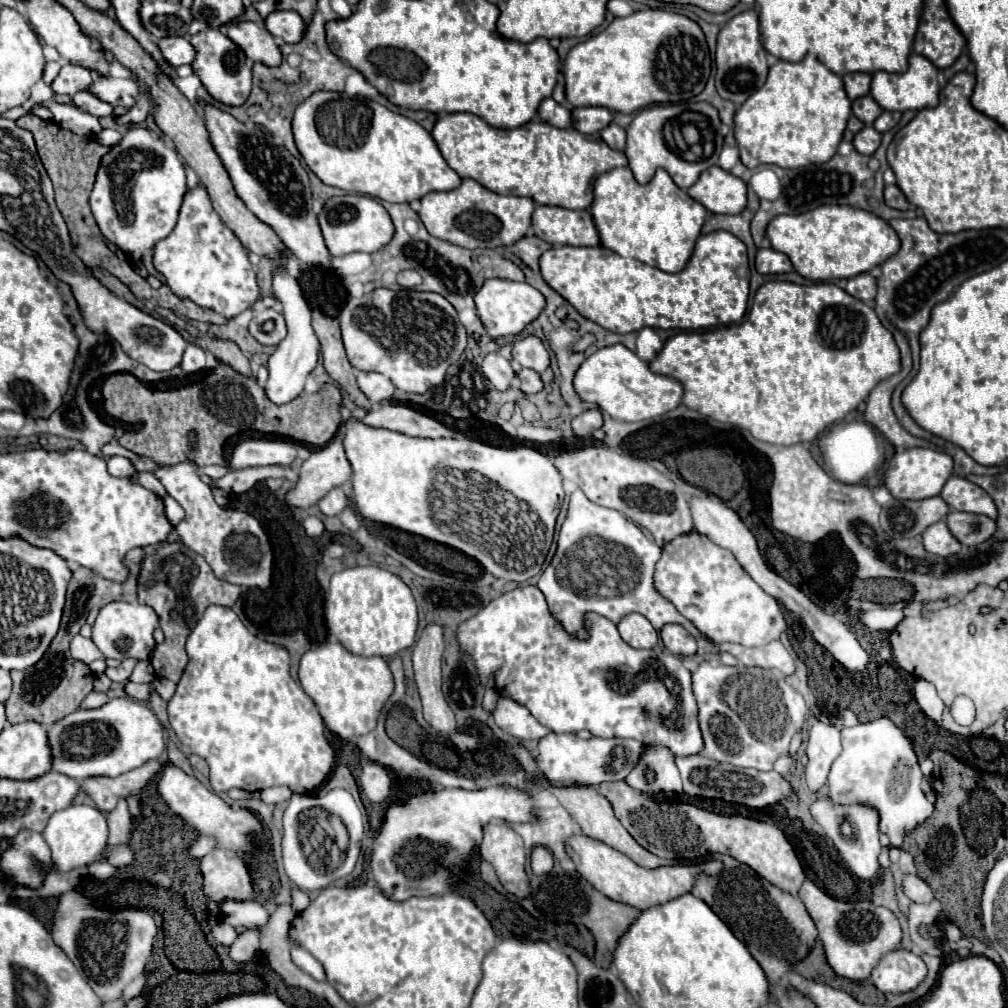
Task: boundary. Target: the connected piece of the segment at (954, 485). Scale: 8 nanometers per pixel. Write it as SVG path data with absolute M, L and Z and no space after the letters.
M951 476L943 490L941 498L949 504L953 510L963 510L963 512L975 512L975 514L985 514L993 520L997 520L997 506L989 498L989 494L979 488L977 484L961 478L961 476Z

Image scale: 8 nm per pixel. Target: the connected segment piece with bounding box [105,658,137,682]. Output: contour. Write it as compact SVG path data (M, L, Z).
M127 658L127 660L121 662L119 668L107 668L105 674L107 674L113 682L125 682L125 680L131 676L131 670L133 670L135 662L137 662L135 658Z

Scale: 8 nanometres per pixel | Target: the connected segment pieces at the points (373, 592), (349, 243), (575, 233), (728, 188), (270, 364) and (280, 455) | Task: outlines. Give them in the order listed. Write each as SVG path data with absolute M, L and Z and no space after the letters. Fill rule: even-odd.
M355 566L331 576L325 622L329 632L351 654L387 658L413 646L419 618L413 594L399 576L379 566Z
M347 194L335 196L325 202L321 214L317 216L325 244L331 256L345 256L351 252L377 252L393 238L393 222L387 210L369 196Z
M537 206L531 228L537 238L549 244L569 246L599 246L599 234L589 210L567 210L559 206Z
M719 166L707 168L687 194L713 214L739 214L747 204L747 184Z
M277 270L273 274L273 292L277 296L277 300L281 300L283 308L285 308L285 320L287 320L287 330L289 334L285 336L285 340L281 340L275 348L275 352L269 356L267 360L267 370L269 370L269 380L265 384L265 394L269 396L269 400L273 404L287 404L291 400L295 400L297 396L301 396L303 392L303 384L305 378L309 376L309 372L315 368L317 358L319 358L319 340L311 328L311 310L301 294L301 288L297 284L297 280L293 280L285 270Z
M245 440L235 450L227 466L205 466L203 472L211 478L221 478L227 472L241 470L247 466L281 464L289 466L297 456L297 444L293 440Z

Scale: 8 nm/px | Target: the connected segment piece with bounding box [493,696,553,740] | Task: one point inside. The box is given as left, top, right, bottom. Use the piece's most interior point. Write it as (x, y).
(514, 718)

